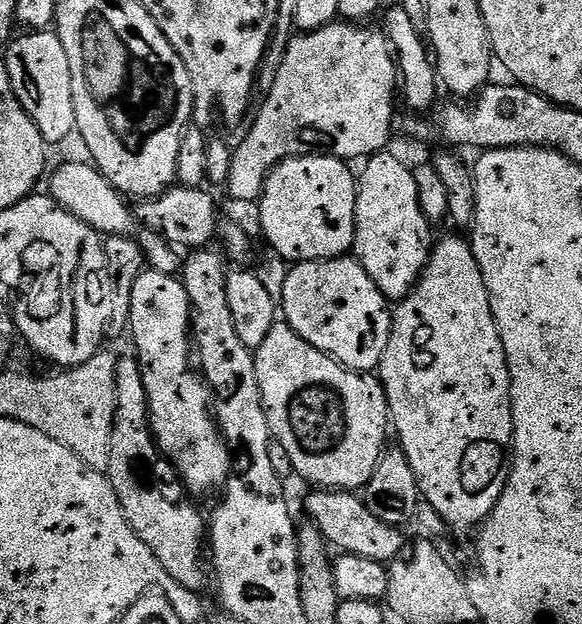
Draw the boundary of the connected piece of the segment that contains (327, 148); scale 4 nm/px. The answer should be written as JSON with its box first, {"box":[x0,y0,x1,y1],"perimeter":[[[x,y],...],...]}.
{"box":[226,22,399,201],"perimeter":[[[336,22],[326,24],[324,28],[319,28],[316,32],[304,32],[295,34],[288,42],[288,48],[284,52],[284,60],[276,69],[276,80],[271,88],[266,89],[263,105],[254,113],[255,121],[251,124],[251,129],[247,132],[247,137],[240,142],[231,153],[231,165],[229,166],[229,178],[227,179],[226,191],[231,191],[231,196],[235,200],[258,201],[263,195],[263,185],[267,182],[267,176],[272,168],[283,163],[284,160],[291,160],[295,156],[310,156],[312,154],[326,154],[337,156],[340,160],[348,162],[362,161],[370,158],[376,152],[384,151],[388,147],[387,139],[391,136],[391,123],[395,120],[395,100],[397,104],[397,85],[399,84],[399,70],[395,63],[395,54],[388,40],[386,32],[382,27],[366,28],[368,25],[363,22]]]}

